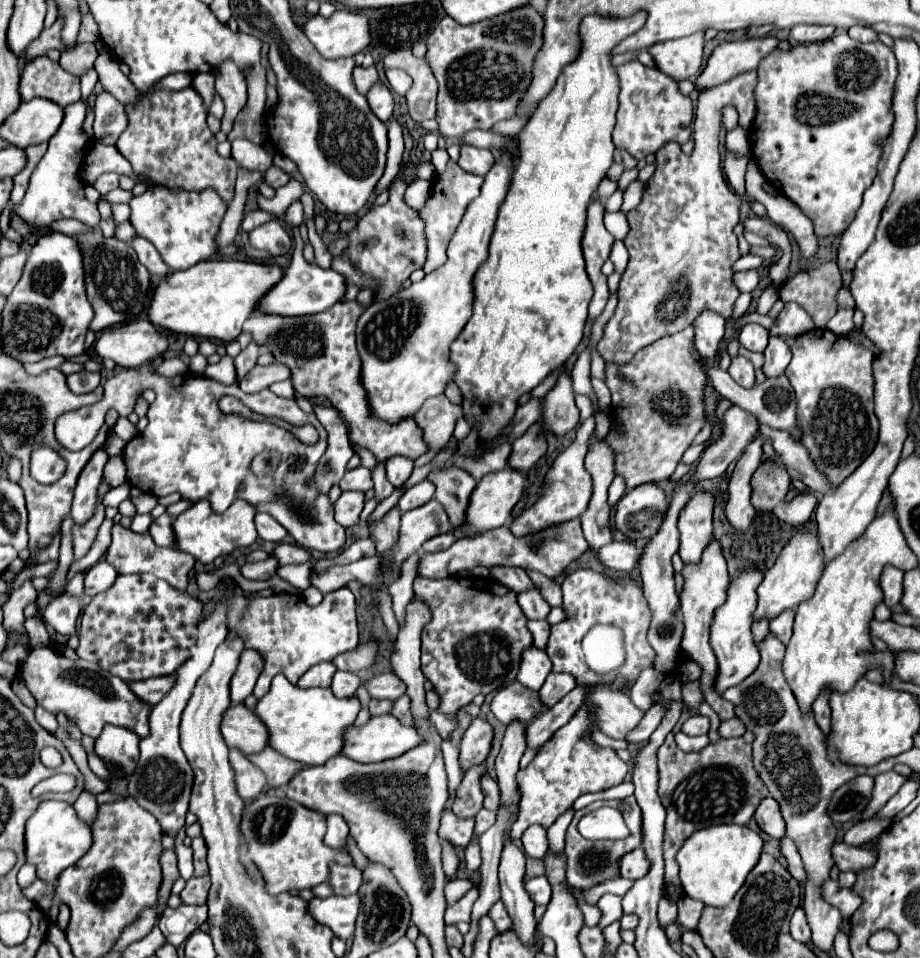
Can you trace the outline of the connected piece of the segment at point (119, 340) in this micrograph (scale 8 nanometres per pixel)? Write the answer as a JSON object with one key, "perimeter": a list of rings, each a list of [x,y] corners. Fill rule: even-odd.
{"perimeter":[[[137,318],[97,332],[93,348],[99,358],[109,358],[121,368],[137,368],[165,352],[167,336],[149,320]]]}

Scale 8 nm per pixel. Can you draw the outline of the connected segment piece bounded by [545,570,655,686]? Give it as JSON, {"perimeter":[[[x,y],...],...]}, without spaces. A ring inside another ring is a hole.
{"perimeter":[[[575,570],[571,572],[563,584],[563,610],[567,612],[567,620],[551,626],[551,636],[547,642],[547,656],[553,662],[553,672],[567,672],[577,678],[577,684],[603,684],[613,680],[617,674],[625,676],[629,684],[635,682],[639,672],[643,668],[649,668],[653,664],[653,648],[649,646],[645,634],[651,620],[651,610],[647,606],[647,600],[643,598],[641,588],[629,580],[629,578],[607,578],[605,574],[599,574],[595,570]],[[597,624],[613,624],[623,630],[625,636],[625,664],[613,672],[597,674],[593,672],[581,658],[581,640],[583,636]]]}

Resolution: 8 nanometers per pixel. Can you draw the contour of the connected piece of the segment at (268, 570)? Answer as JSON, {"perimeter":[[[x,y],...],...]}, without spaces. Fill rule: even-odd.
{"perimeter":[[[269,556],[263,562],[253,562],[253,564],[243,564],[241,566],[241,574],[249,580],[269,580],[271,576],[275,576],[279,568],[279,560],[275,556]]]}

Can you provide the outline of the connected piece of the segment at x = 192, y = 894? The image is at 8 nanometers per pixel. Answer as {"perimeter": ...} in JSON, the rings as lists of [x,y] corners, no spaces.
{"perimeter":[[[209,876],[189,878],[183,892],[181,892],[183,904],[205,904],[209,888],[211,888],[211,878]]]}

